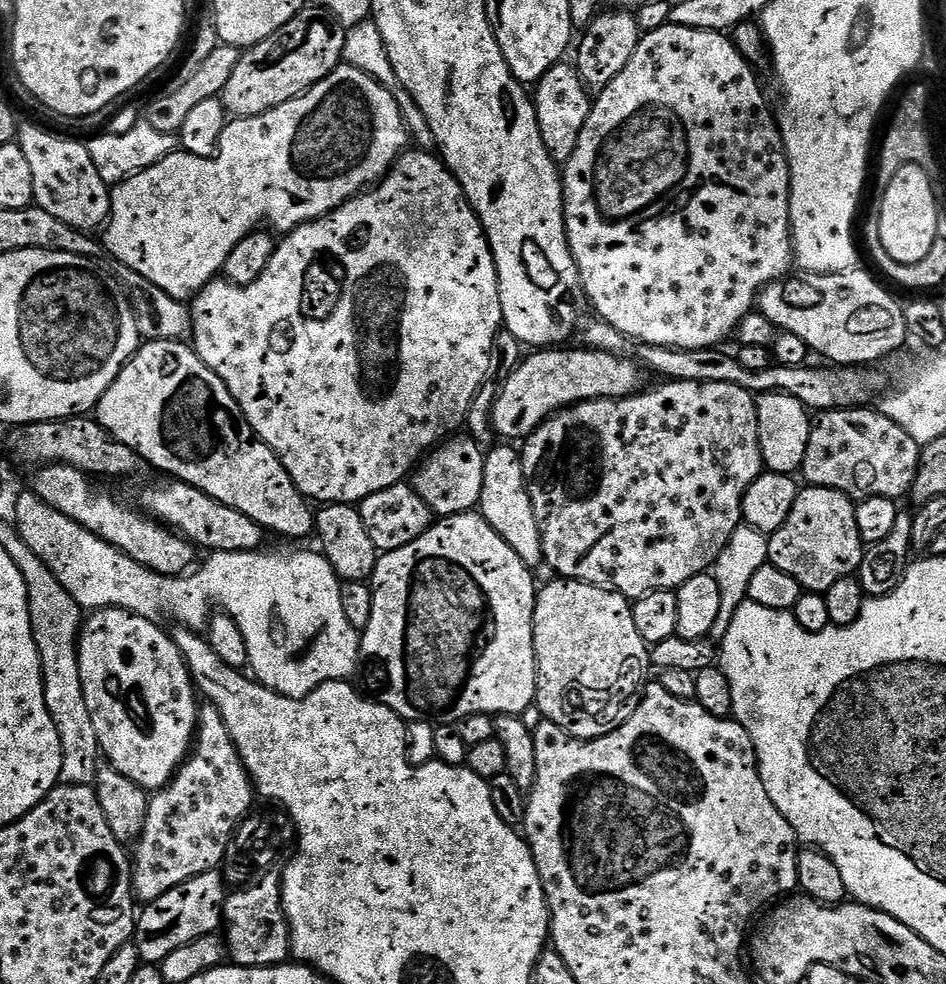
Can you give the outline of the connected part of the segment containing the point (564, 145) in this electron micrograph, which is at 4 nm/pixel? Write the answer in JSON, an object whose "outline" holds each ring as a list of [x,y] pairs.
{"outline":[[[561,62],[546,70],[546,74],[534,86],[534,103],[542,142],[557,165],[563,166],[574,154],[578,138],[586,126],[586,118],[593,106],[590,93],[575,67],[571,63]]]}

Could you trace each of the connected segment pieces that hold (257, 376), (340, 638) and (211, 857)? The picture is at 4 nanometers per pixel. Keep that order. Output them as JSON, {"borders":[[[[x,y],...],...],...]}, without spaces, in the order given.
{"borders":[[[[428,150],[405,151],[379,184],[347,200],[330,214],[287,233],[277,243],[258,282],[238,286],[223,278],[212,280],[192,297],[190,315],[191,347],[203,364],[226,382],[226,390],[230,390],[238,402],[253,433],[282,462],[297,490],[309,501],[320,500],[321,505],[353,506],[359,505],[370,494],[378,494],[378,490],[401,483],[407,477],[404,475],[408,471],[411,473],[425,454],[431,453],[441,442],[459,433],[459,428],[465,427],[470,406],[480,387],[488,380],[492,347],[496,345],[496,336],[502,331],[504,322],[498,270],[484,227],[452,172],[439,155]]],[[[89,535],[87,539],[89,609],[121,608],[153,622],[163,621],[163,616],[172,615],[177,625],[197,630],[207,629],[208,618],[213,615],[214,609],[222,609],[226,615],[234,618],[234,622],[238,622],[238,630],[242,630],[242,638],[246,638],[251,675],[265,688],[286,698],[300,700],[303,696],[309,696],[318,686],[331,680],[348,680],[351,672],[357,671],[361,633],[356,632],[350,622],[346,622],[340,593],[342,581],[319,551],[214,552],[200,569],[197,567],[191,574],[163,576],[134,562],[134,558],[110,546],[110,542],[100,536]]],[[[210,702],[205,703],[198,712],[195,744],[188,753],[188,759],[176,769],[176,775],[171,782],[159,789],[148,801],[146,822],[142,826],[140,837],[134,841],[136,853],[133,851],[130,856],[135,899],[149,904],[162,898],[166,890],[174,890],[174,886],[198,874],[219,869],[224,863],[224,855],[236,829],[253,811],[252,800],[254,801],[252,779],[244,769],[244,763],[241,762],[234,742],[226,730],[222,714],[218,714],[218,710]]]]}

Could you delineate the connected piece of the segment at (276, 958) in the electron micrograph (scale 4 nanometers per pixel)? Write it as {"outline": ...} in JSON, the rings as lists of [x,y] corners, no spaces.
{"outline":[[[269,870],[259,877],[255,882],[237,887],[227,893],[224,901],[224,915],[222,917],[222,939],[226,945],[226,956],[229,961],[237,968],[273,968],[275,964],[285,963],[289,959],[292,950],[292,935],[288,929],[288,919],[284,913],[284,907],[280,901],[280,878],[281,873],[276,870]]]}

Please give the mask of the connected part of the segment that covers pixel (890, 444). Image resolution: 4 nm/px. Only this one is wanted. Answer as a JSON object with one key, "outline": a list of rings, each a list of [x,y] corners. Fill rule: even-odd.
{"outline":[[[868,406],[854,408],[825,409],[812,419],[810,441],[807,443],[806,457],[800,471],[801,479],[809,487],[836,489],[846,494],[854,502],[870,498],[890,498],[899,501],[900,496],[907,497],[914,486],[914,478],[920,469],[922,446],[890,418],[886,418],[879,409]]]}

